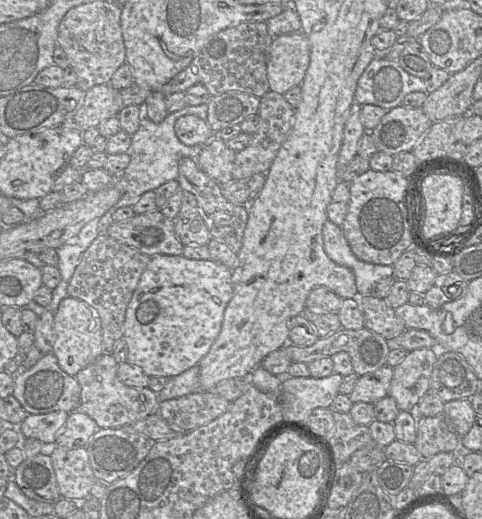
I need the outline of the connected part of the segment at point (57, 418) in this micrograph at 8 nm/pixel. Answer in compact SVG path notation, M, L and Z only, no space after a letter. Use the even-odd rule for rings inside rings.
M53 411L45 414L28 414L19 425L22 438L36 438L43 443L54 443L64 427L68 414L65 411Z

